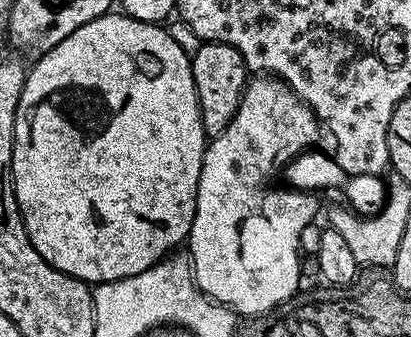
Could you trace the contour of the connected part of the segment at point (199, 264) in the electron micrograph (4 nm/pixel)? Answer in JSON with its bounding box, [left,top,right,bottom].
[187,77,319,317]

